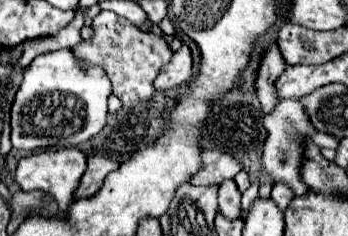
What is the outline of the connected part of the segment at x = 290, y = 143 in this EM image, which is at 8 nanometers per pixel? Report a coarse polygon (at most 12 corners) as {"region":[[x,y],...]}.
{"region":[[301,99],[263,115],[261,167],[295,197],[305,145],[317,133]]}

